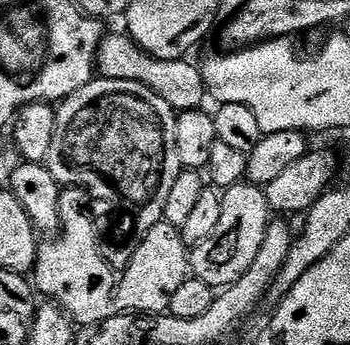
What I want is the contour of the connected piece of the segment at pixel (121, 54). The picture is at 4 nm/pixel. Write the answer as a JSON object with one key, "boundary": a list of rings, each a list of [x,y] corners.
{"boundary":[[[108,33],[99,46],[97,55],[97,70],[104,78],[113,80],[129,80],[142,86],[148,86],[165,104],[178,112],[181,110],[198,110],[204,105],[205,87],[203,72],[198,65],[194,66],[191,60],[178,58],[177,60],[161,60],[152,54],[146,54],[138,44],[126,33]]]}

